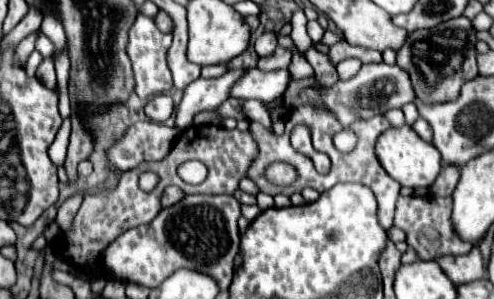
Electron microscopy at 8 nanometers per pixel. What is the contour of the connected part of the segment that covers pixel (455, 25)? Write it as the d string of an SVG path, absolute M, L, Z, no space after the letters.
M456 17L454 21L444 21L434 29L418 29L406 37L406 43L396 53L396 61L402 69L410 73L416 97L424 103L454 101L460 87L478 77L476 67L476 29L466 17Z

